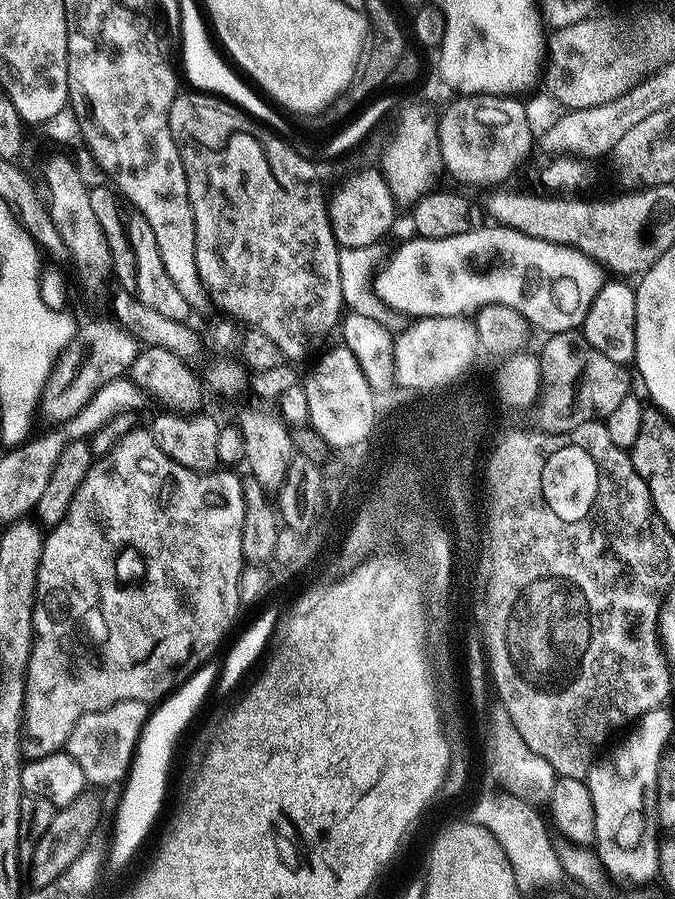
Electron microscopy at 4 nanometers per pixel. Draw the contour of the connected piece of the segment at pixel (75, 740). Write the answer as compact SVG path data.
M127 700L106 710L86 714L78 720L74 730L70 730L66 751L74 758L74 762L78 762L78 766L82 766L82 774L89 785L108 788L111 784L119 785L127 777L149 715L149 701Z

